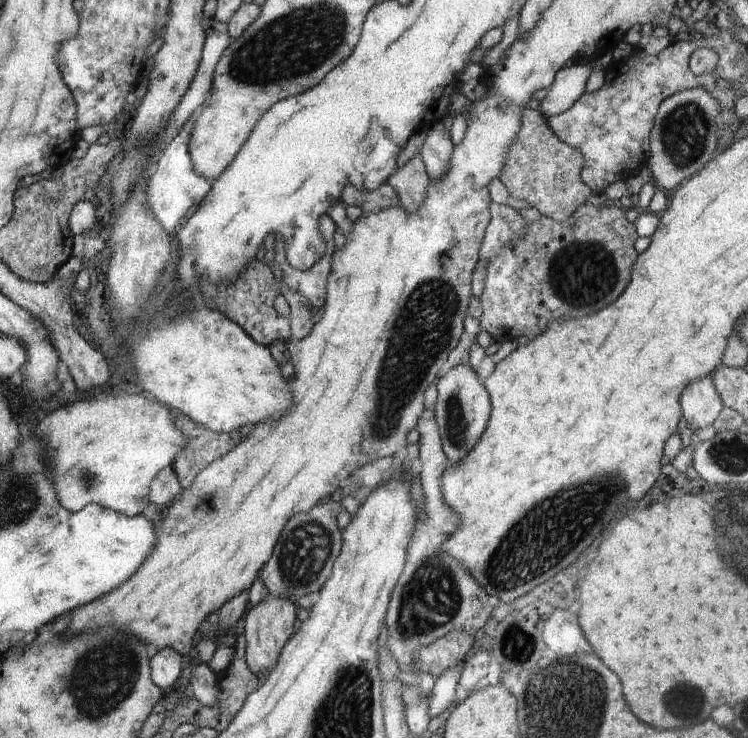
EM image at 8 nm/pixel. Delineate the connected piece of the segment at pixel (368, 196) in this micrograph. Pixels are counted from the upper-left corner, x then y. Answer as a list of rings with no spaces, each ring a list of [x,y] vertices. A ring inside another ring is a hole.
[[[382,182],[382,186],[378,190],[373,191],[354,188],[352,184],[348,184],[342,190],[341,200],[347,206],[360,207],[363,213],[380,212],[387,208],[400,206],[396,190],[387,182]]]

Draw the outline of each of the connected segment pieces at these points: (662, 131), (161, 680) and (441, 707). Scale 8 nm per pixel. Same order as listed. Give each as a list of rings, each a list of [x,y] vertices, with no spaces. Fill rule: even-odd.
[[[702,86],[676,93],[660,104],[651,127],[646,167],[658,189],[674,190],[713,158],[718,146],[718,114],[722,106]]]
[[[163,648],[150,655],[151,678],[166,694],[172,694],[184,669],[184,658],[174,649]]]
[[[464,661],[456,664],[454,668],[442,672],[432,690],[430,690],[430,700],[428,700],[428,714],[430,718],[444,713],[447,705],[454,700],[456,687],[459,685],[459,678],[464,668]]]

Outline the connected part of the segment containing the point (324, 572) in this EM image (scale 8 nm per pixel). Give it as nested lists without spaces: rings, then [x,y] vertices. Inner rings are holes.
[[[338,497],[318,503],[310,512],[298,513],[288,519],[274,547],[272,558],[262,567],[259,578],[266,590],[276,598],[296,601],[302,596],[316,595],[332,574],[332,567],[342,548],[341,530],[336,518],[342,511]]]

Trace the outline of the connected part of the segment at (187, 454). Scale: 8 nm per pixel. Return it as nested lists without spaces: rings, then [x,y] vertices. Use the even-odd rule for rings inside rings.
[[[174,411],[174,426],[186,436],[186,446],[180,450],[180,456],[172,463],[172,470],[178,477],[183,490],[190,488],[194,478],[216,459],[226,456],[240,441],[240,431],[217,433],[196,424],[182,412]]]

